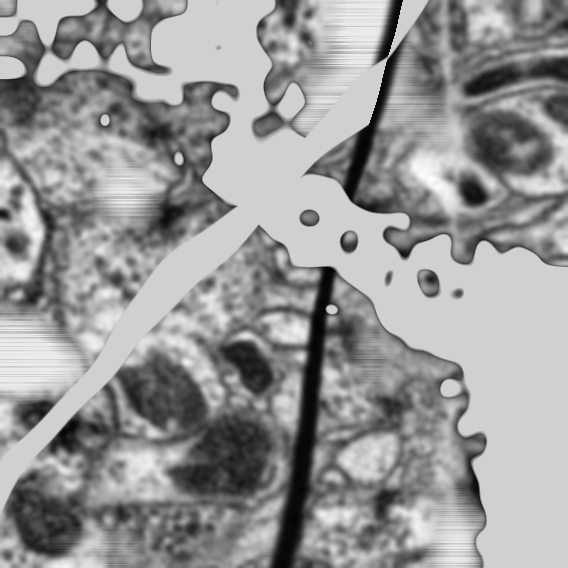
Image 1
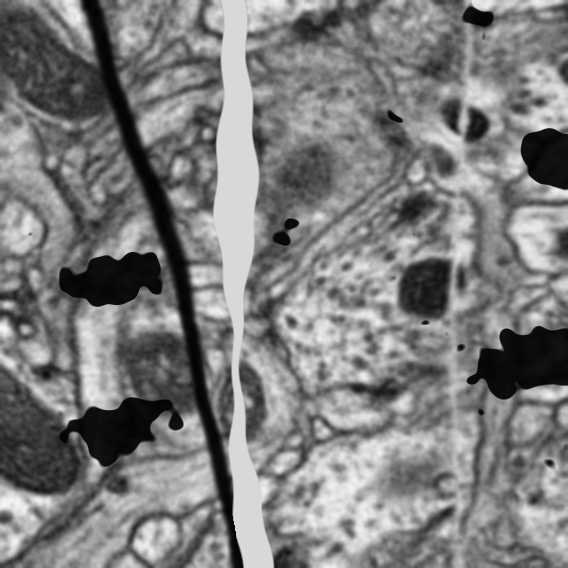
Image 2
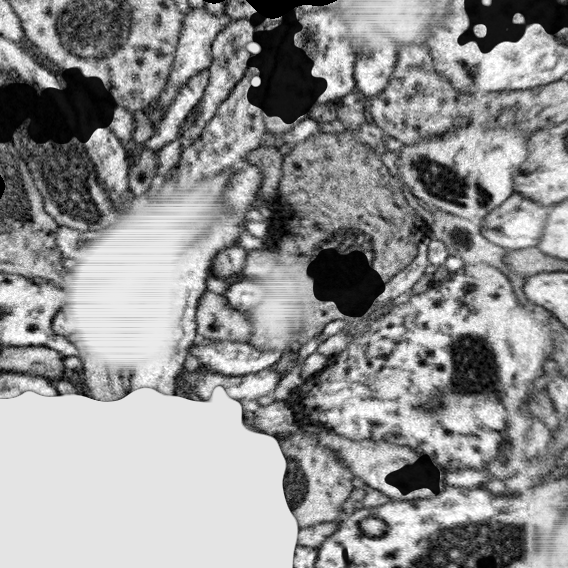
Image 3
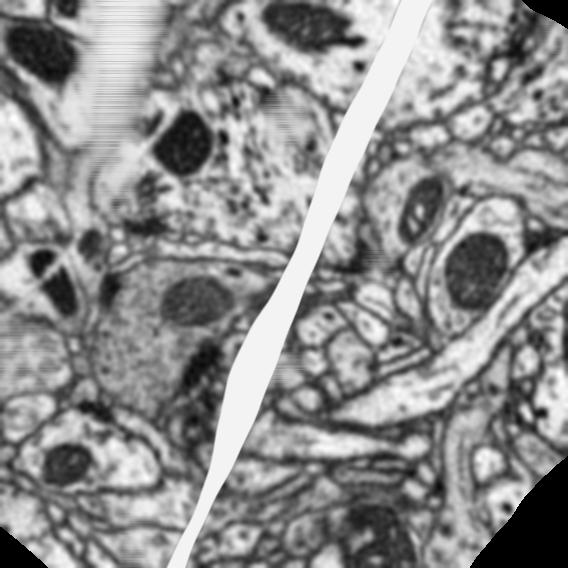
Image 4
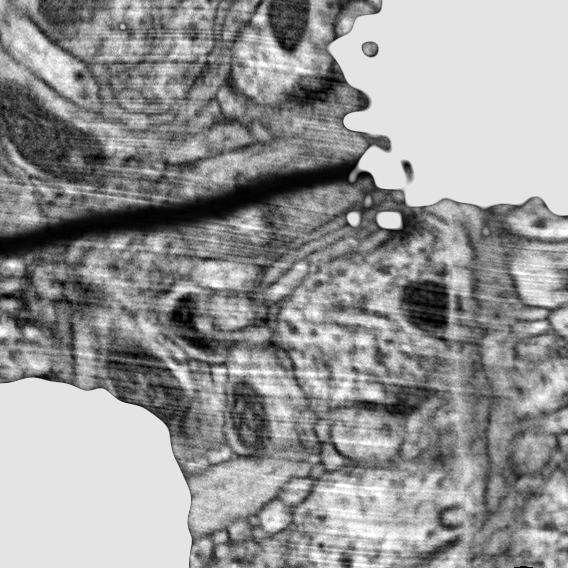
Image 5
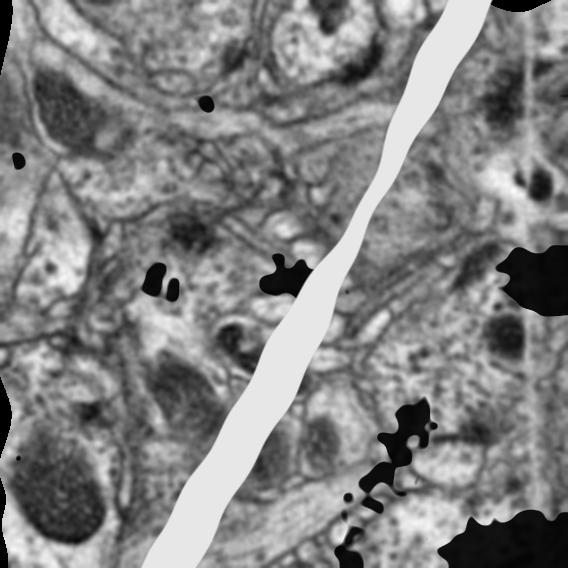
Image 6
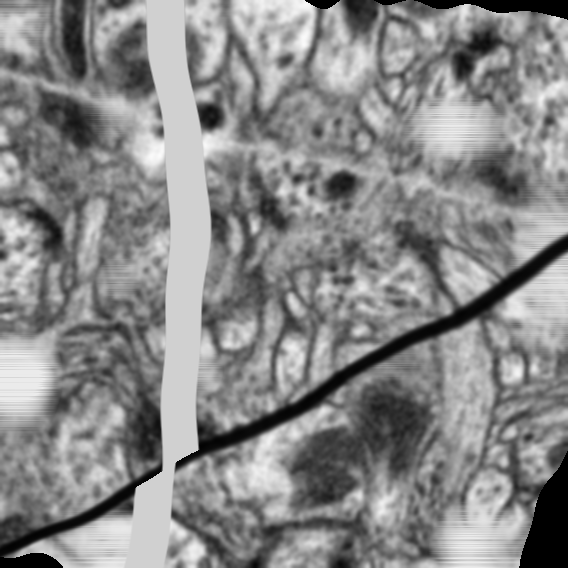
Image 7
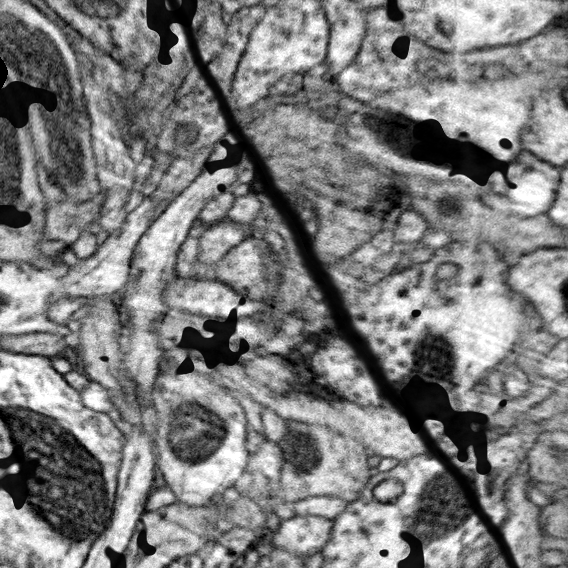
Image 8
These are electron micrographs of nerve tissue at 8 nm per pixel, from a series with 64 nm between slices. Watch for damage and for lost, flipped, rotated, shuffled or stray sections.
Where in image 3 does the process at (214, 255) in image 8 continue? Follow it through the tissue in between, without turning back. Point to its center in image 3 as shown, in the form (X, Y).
(243, 295)

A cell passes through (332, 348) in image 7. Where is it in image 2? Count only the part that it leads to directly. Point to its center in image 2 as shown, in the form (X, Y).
(217, 304)

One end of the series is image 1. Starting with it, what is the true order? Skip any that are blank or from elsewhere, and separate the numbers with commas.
1, 7, 6, 5, 2, 4, 3, 8

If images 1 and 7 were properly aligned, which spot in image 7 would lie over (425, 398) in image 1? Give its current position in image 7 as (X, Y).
(406, 206)

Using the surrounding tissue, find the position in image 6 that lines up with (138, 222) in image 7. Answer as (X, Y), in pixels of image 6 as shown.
(429, 172)

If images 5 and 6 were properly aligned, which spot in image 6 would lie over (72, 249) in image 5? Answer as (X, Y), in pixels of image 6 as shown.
(117, 289)

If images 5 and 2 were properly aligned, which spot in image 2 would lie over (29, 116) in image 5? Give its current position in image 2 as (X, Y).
(32, 48)

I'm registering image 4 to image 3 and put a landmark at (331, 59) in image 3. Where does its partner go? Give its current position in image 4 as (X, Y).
(60, 438)

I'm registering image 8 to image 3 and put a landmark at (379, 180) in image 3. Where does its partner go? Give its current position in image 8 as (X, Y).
(334, 143)

